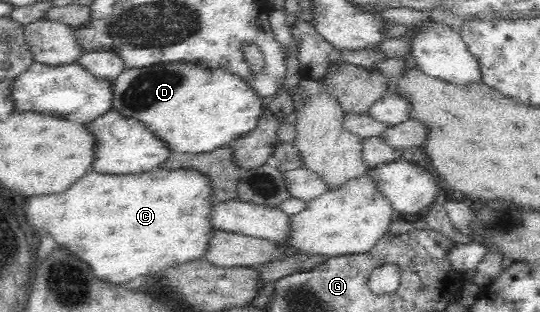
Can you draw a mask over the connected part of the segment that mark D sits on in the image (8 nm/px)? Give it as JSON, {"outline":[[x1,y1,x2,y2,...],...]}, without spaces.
{"outline":[[174,61,125,69,114,80,114,105,126,117,143,121,172,152,210,153,252,131,266,111,262,96,225,67]]}

